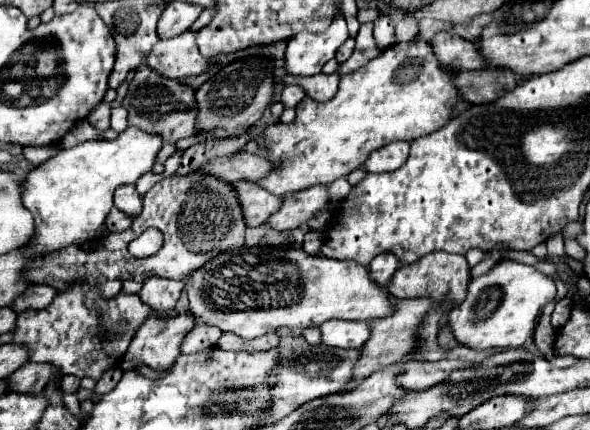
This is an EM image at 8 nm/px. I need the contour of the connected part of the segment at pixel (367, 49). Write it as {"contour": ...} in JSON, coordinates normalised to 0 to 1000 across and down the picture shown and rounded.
{"contour":[[[614,53],[610,72],[603,81],[603,114],[600,114],[597,133],[583,151],[576,151],[576,174],[586,174],[586,170],[597,170],[597,165],[610,160],[614,151],[631,142],[644,123],[647,119],[644,119],[644,109],[637,105],[637,95],[631,86],[631,53]]]}

